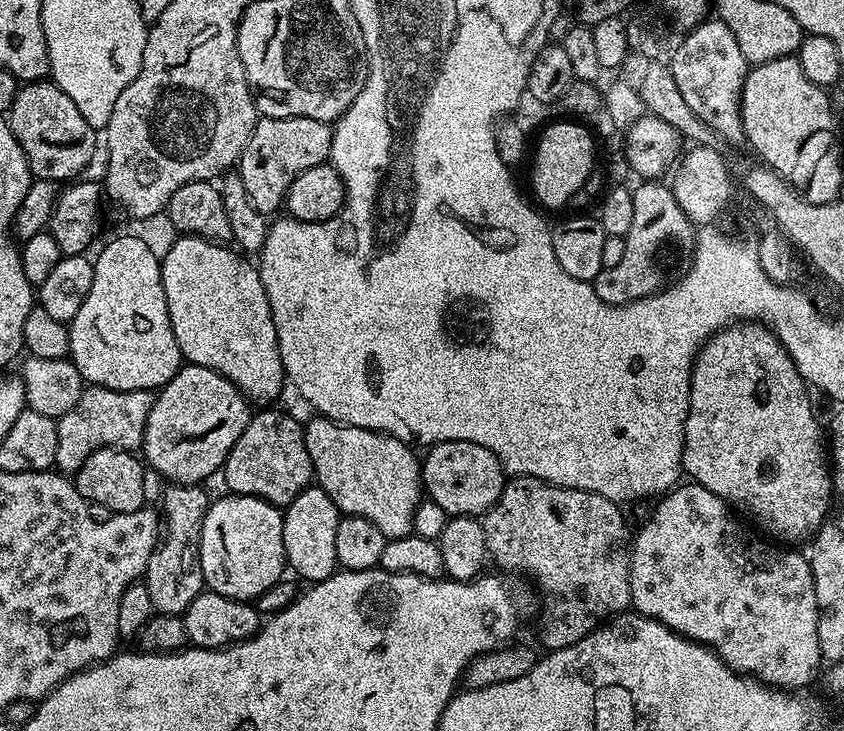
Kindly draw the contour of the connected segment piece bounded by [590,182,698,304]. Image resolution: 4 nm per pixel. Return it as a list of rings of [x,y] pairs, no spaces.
[[[664,182],[637,184],[632,194],[632,231],[624,237],[626,254],[618,262],[618,266],[604,268],[590,284],[598,298],[602,298],[602,302],[607,304],[629,304],[653,296],[669,283],[668,272],[674,271],[679,264],[687,265],[696,251],[697,229],[679,206],[671,187]]]

